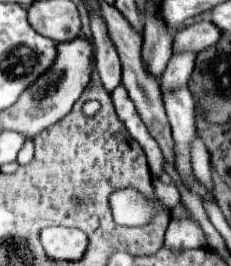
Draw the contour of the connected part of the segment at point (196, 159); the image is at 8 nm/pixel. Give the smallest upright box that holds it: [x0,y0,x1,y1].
[192,139,214,195]

